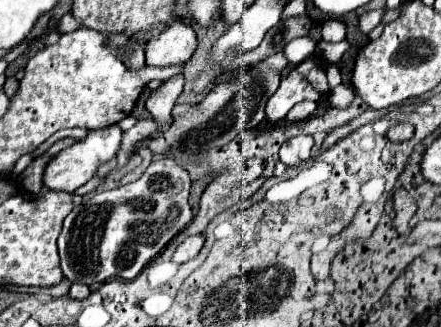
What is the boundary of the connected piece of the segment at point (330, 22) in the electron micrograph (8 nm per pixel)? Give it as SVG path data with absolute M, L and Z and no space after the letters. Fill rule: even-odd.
M325 19L321 25L323 41L343 41L347 35L347 25L339 19Z

